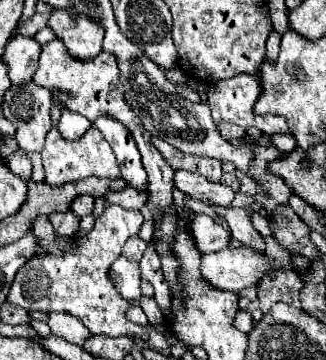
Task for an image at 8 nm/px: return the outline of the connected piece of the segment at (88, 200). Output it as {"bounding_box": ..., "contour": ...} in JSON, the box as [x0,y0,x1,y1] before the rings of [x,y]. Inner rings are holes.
{"bounding_box":[72,195,94,217],"contour":[[[90,195],[76,197],[76,199],[74,199],[74,203],[72,203],[72,211],[74,211],[78,217],[90,215],[90,213],[94,211],[94,197],[90,197]]]}

